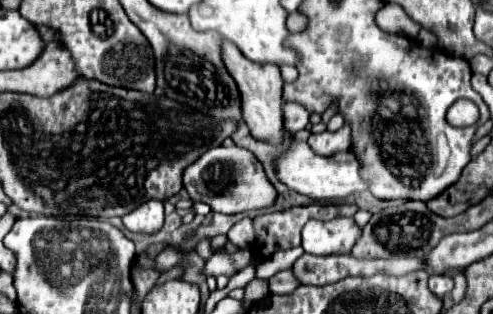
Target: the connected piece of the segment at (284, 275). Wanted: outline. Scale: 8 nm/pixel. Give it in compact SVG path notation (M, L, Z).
M291 269L279 271L277 275L273 275L273 277L269 279L269 289L271 289L271 293L279 293L279 295L291 293L297 285L299 285L299 281L293 277L293 271L291 271Z

